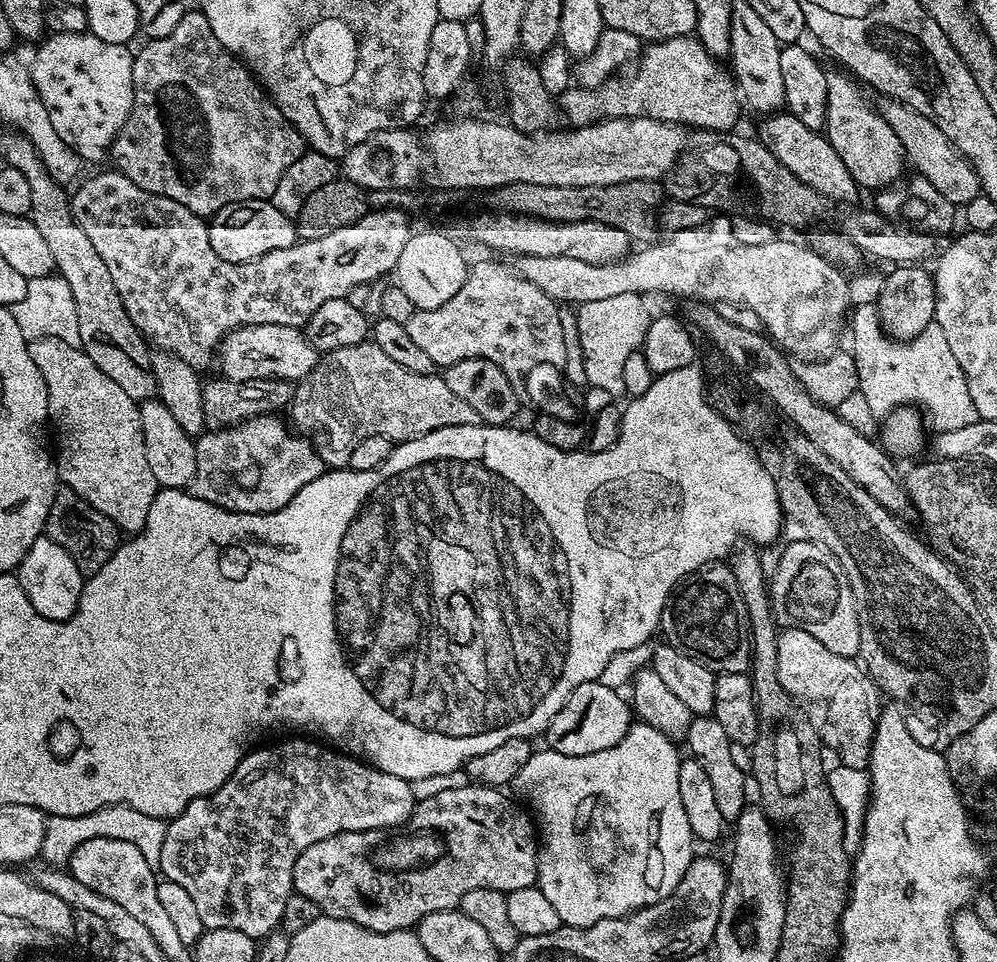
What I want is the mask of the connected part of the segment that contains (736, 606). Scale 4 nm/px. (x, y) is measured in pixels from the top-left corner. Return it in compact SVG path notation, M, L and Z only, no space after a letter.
M713 562L684 577L666 597L659 631L664 632L667 647L677 648L682 654L694 658L714 673L747 673L750 668L750 648L747 643L732 648L724 656L724 636L749 635L748 615L736 589L731 567L724 562Z

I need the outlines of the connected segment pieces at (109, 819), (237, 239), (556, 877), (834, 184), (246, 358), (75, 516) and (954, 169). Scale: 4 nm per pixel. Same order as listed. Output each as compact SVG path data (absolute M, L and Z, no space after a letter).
M110 804L85 816L48 816L44 821L40 856L48 859L49 865L64 866L71 861L74 850L78 850L82 842L90 842L92 838L118 838L130 842L130 846L138 846L142 858L156 866L162 858L162 842L166 842L167 829L167 823L161 817L142 814L142 810L134 810L129 804Z
M268 198L246 200L242 204L228 204L222 210L212 213L207 226L214 254L218 254L218 258L226 262L235 264L245 264L274 250L291 248L298 240L293 217L278 210Z
M636 722L628 729L622 742L594 754L567 756L551 750L533 751L526 766L522 766L522 770L516 775L515 787L520 787L521 794L528 799L527 807L534 813L534 820L538 825L536 884L542 890L542 894L546 894L546 899L554 905L554 910L558 910L561 925L570 928L585 928L599 920L626 916L629 912L636 912L640 908L648 908L652 904L657 904L659 900L665 900L671 892L676 891L682 874L686 874L686 866L694 859L694 851L692 852L694 837L690 830L690 822L686 822L686 810L682 810L682 797L678 794L678 766L682 756L681 753L676 753L676 748L677 745L673 741L658 730L654 730L649 724Z
M781 110L775 114L769 115L768 120L760 128L759 139L764 145L772 149L772 153L778 158L790 174L794 174L800 179L800 183L808 188L813 188L817 196L825 201L833 200L836 204L852 204L856 200L858 185L846 170L846 162L838 158L834 146L830 146L827 136L823 131L806 126L796 116L787 110Z
M244 324L221 339L218 364L225 380L279 380L299 382L311 374L318 359L316 347L300 328L277 324Z
M67 486L57 487L54 502L50 506L46 535L68 551L70 558L74 558L74 566L78 566L86 578L102 570L102 566L106 566L106 562L122 543L122 533L116 523L106 518L106 514L91 508L73 488Z
M884 98L879 101L878 111L884 117L885 122L898 134L898 142L904 147L904 155L907 163L916 167L915 171L924 176L926 181L930 182L934 189L940 191L955 206L968 204L972 199L981 195L979 180L975 177L975 172L968 164L966 157L956 151L956 147L918 110L908 108L900 103L899 100Z

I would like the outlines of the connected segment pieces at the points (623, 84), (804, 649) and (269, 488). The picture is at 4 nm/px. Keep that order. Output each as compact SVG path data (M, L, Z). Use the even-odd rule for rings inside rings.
M692 36L658 40L640 52L634 64L636 73L629 80L618 81L612 88L613 93L600 90L593 95L588 90L567 90L559 93L558 108L564 111L569 120L567 123L577 128L595 124L598 118L635 117L639 114L664 124L689 124L692 128L724 132L735 126L742 100L735 79L712 60L715 60L713 53L707 52L699 39Z
M788 626L775 637L778 680L814 726L821 743L840 754L841 763L864 768L871 759L873 735L882 711L879 691L853 657L830 652L808 631Z
M273 414L250 416L238 424L217 427L217 432L205 431L195 441L197 468L190 483L192 495L231 512L273 512L290 502L302 486L324 475L326 465L319 451L308 440L295 436Z

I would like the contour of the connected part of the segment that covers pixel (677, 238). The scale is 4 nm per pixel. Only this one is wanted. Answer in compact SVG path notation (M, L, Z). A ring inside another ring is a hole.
M711 227L691 228L673 232L667 238L666 247L675 259L675 264L685 264L699 269L700 288L696 288L695 299L700 302L711 302L716 306L739 306L754 310L758 314L763 331L789 357L797 361L824 361L837 351L836 319L849 303L849 277L837 270L833 264L826 262L812 248L803 243L795 244L792 240L773 238L766 246L746 246L730 242L727 231L712 236Z

